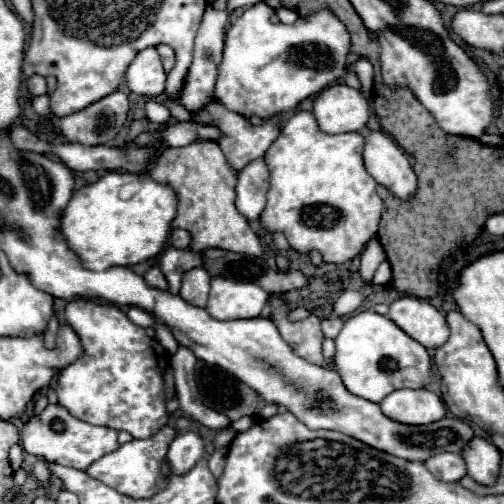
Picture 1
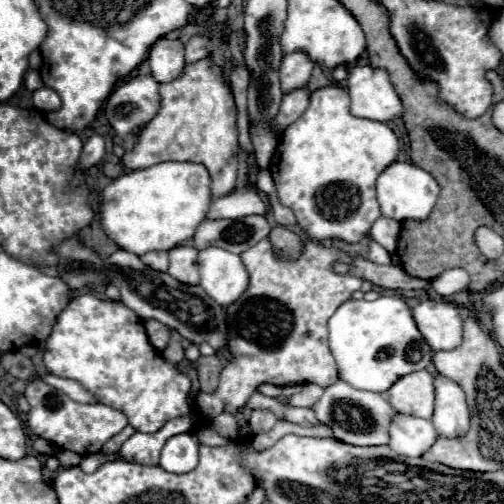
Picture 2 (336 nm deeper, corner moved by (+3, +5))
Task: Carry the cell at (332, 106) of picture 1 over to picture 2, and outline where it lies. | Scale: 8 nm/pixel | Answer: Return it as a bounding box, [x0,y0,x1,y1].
[348,65,402,121]

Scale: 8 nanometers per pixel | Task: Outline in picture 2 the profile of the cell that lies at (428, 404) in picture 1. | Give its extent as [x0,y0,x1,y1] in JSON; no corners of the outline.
[386,371,434,419]

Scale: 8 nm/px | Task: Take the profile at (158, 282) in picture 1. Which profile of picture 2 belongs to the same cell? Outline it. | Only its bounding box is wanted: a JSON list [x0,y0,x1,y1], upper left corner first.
[140,251,168,271]

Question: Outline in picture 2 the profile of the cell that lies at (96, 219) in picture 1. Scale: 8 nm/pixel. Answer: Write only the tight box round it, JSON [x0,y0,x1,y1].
[98,163,210,255]

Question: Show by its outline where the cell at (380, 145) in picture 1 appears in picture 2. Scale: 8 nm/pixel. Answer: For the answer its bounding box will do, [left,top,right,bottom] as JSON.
[376,161,440,221]

